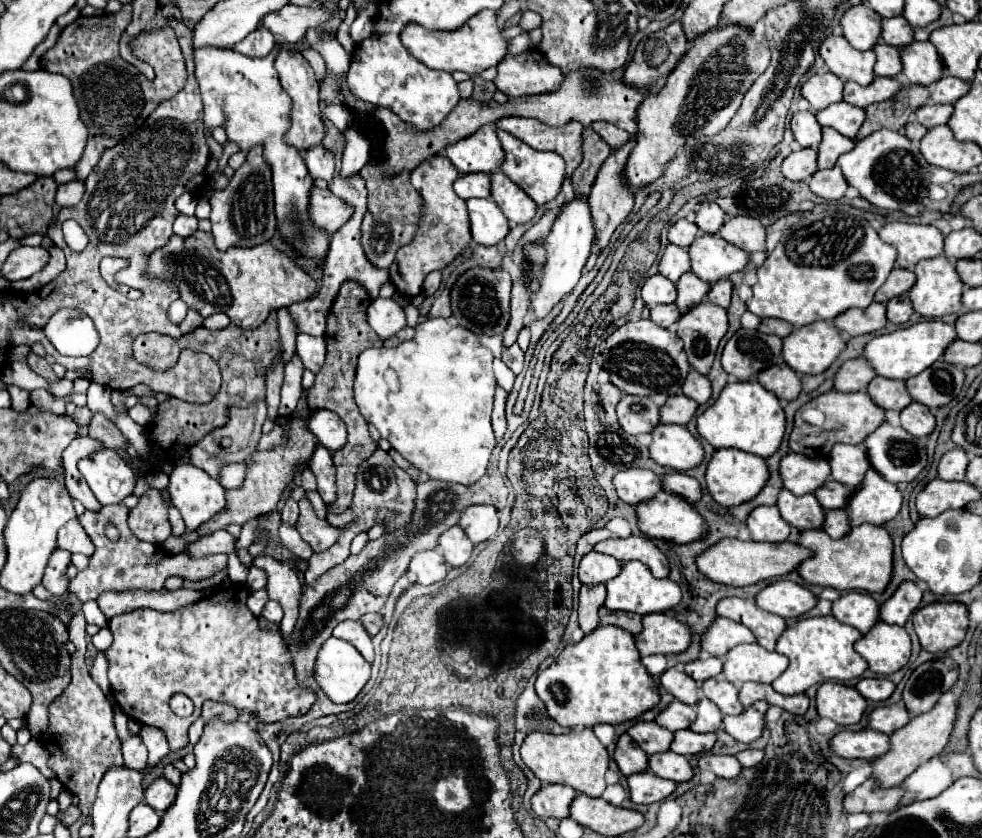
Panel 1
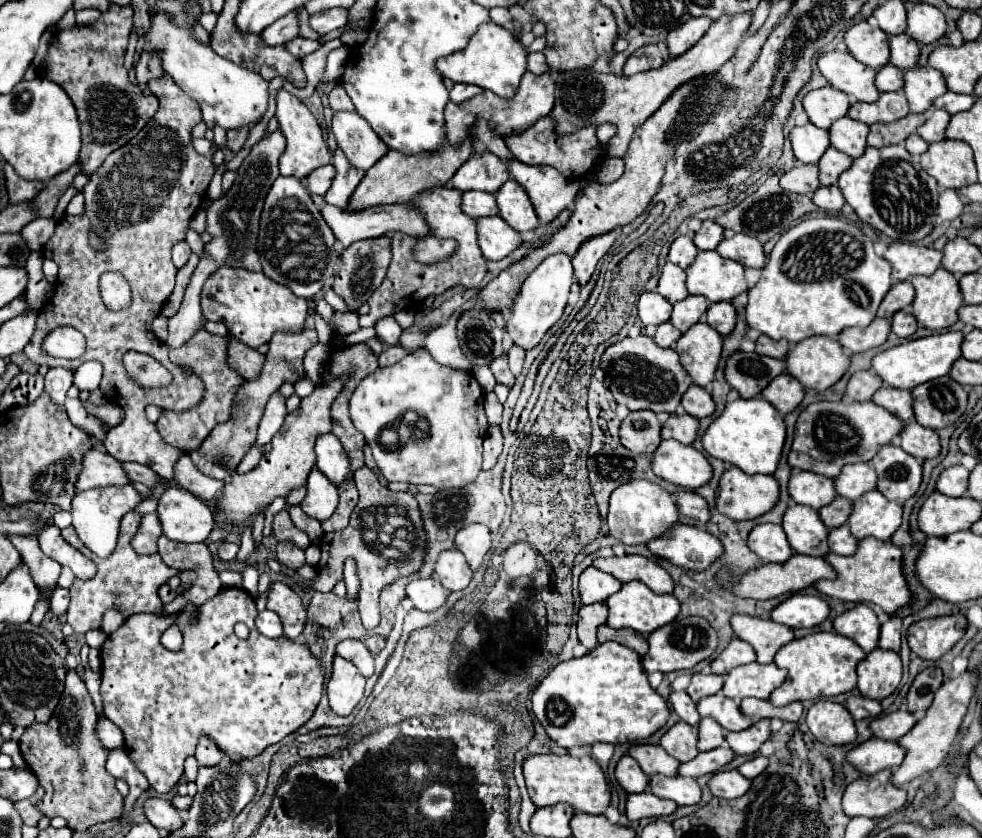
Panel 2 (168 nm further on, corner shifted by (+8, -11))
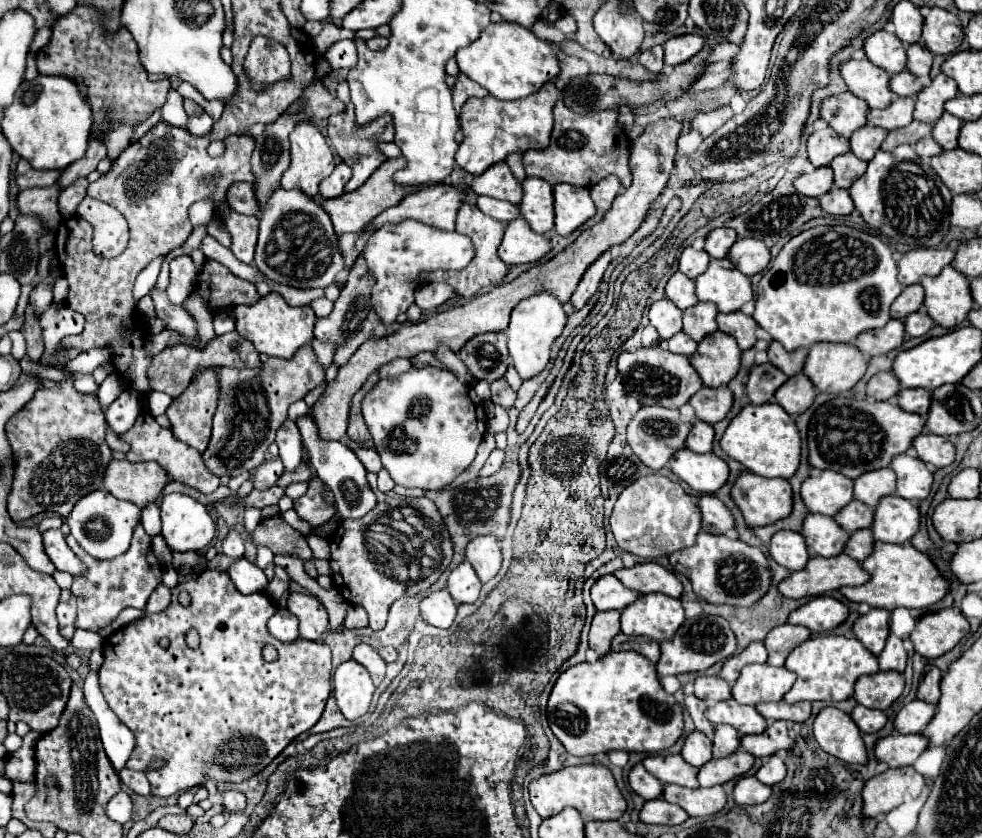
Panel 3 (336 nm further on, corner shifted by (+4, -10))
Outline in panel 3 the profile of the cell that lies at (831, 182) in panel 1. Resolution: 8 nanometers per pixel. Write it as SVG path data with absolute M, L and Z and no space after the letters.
M834 188L834 190L826 192L820 198L820 206L828 214L834 214L834 216L844 216L844 214L850 214L854 210L854 202L852 202L848 190L842 190L842 188Z

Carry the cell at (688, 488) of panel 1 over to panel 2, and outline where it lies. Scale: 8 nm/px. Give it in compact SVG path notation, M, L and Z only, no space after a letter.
M682 489L678 491L678 501L676 501L678 509L680 509L680 521L684 525L706 525L710 521L710 509L704 497L700 497L696 491L688 491Z

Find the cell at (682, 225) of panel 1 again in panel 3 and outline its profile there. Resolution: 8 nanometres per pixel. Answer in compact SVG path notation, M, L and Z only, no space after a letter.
M686 246L680 256L680 272L684 272L688 278L698 278L706 270L710 262L710 256L704 250L694 250L692 246Z

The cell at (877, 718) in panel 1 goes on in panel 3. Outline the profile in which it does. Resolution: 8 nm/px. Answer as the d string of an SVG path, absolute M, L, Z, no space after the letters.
M912 700L906 704L894 718L894 730L898 734L916 734L926 728L926 724L932 720L936 706L926 704L922 700Z

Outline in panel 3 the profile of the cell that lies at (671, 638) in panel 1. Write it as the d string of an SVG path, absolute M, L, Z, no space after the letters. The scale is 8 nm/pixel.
M696 616L696 618L686 618L684 624L676 630L672 640L666 640L660 644L662 656L656 664L658 676L668 676L668 674L682 674L682 672L702 672L710 668L712 664L726 660L734 654L736 650L736 636L732 634L728 620L720 616Z

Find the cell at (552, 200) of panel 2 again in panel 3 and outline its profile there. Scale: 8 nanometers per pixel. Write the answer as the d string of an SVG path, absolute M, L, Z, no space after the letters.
M566 182L554 184L554 230L562 236L574 232L590 216L596 206L590 198L590 190L584 186L572 186Z

